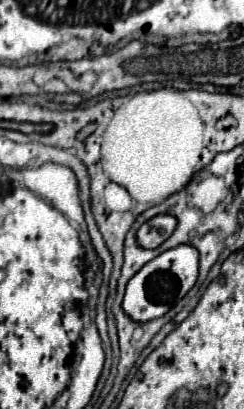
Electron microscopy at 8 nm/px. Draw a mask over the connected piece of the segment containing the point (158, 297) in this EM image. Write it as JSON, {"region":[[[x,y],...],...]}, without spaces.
{"region":[[[178,245],[146,263],[128,283],[122,301],[124,313],[134,321],[152,321],[166,315],[196,283],[198,279],[198,249],[192,245]]]}

